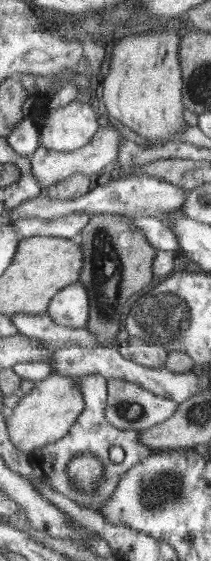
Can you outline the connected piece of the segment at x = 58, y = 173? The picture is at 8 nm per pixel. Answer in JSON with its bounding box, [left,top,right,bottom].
[31,122,121,191]

